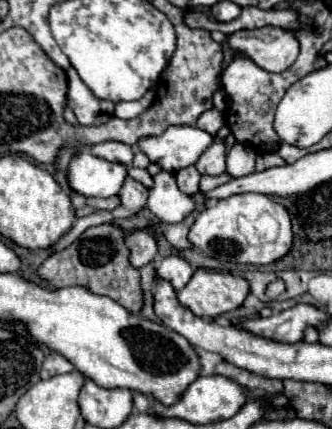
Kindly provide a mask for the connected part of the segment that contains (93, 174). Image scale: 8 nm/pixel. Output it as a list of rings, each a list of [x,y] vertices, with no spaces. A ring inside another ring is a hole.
[[[79,151],[67,169],[67,187],[83,197],[113,197],[119,193],[127,169],[121,163],[109,163],[91,155],[89,151]]]

